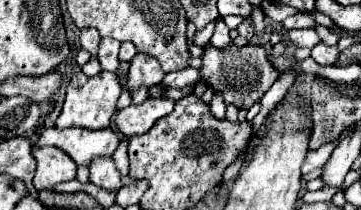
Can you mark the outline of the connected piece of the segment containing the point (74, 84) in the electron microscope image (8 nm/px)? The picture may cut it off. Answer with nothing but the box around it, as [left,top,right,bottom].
[56,73,120,129]

